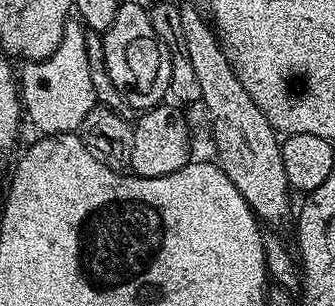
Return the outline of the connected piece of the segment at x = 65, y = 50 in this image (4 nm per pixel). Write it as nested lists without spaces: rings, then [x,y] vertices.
[[[75,20],[65,23],[64,38],[51,57],[42,62],[24,63],[19,72],[19,93],[26,117],[39,130],[38,133],[66,134],[78,131],[83,117],[96,105],[91,85],[84,27]]]

